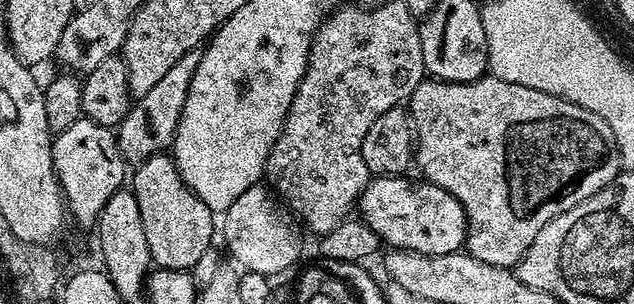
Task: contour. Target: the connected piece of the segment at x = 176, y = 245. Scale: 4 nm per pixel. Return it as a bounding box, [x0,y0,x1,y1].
[132,154,215,270]

